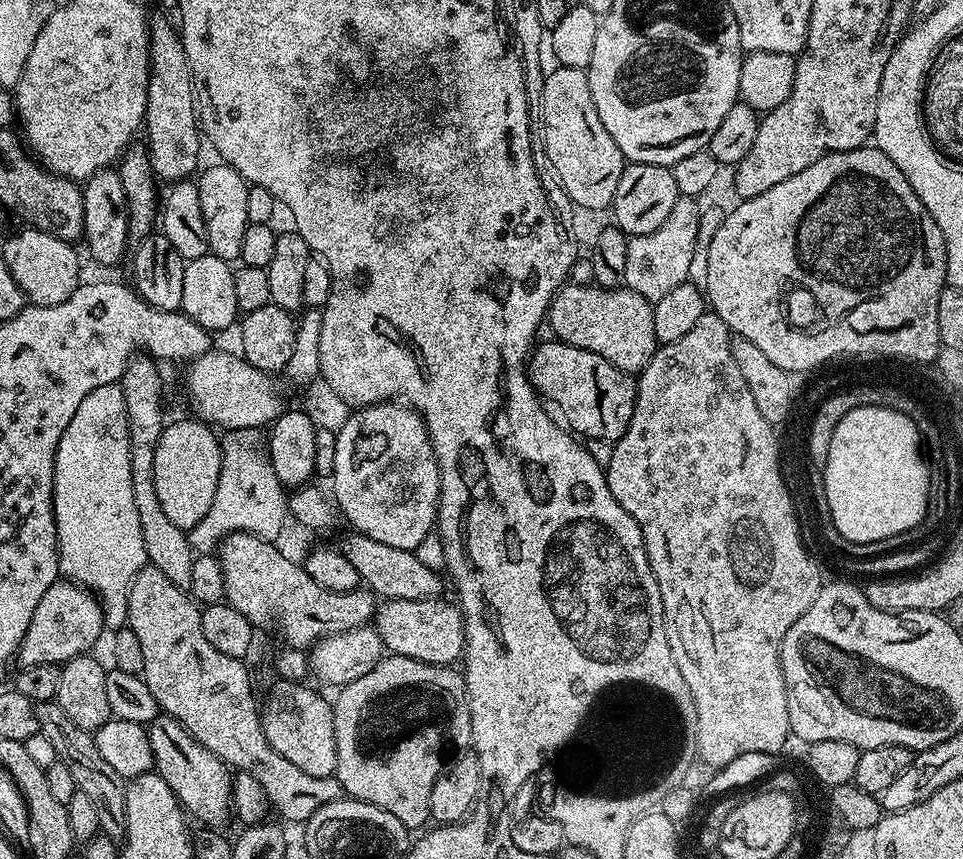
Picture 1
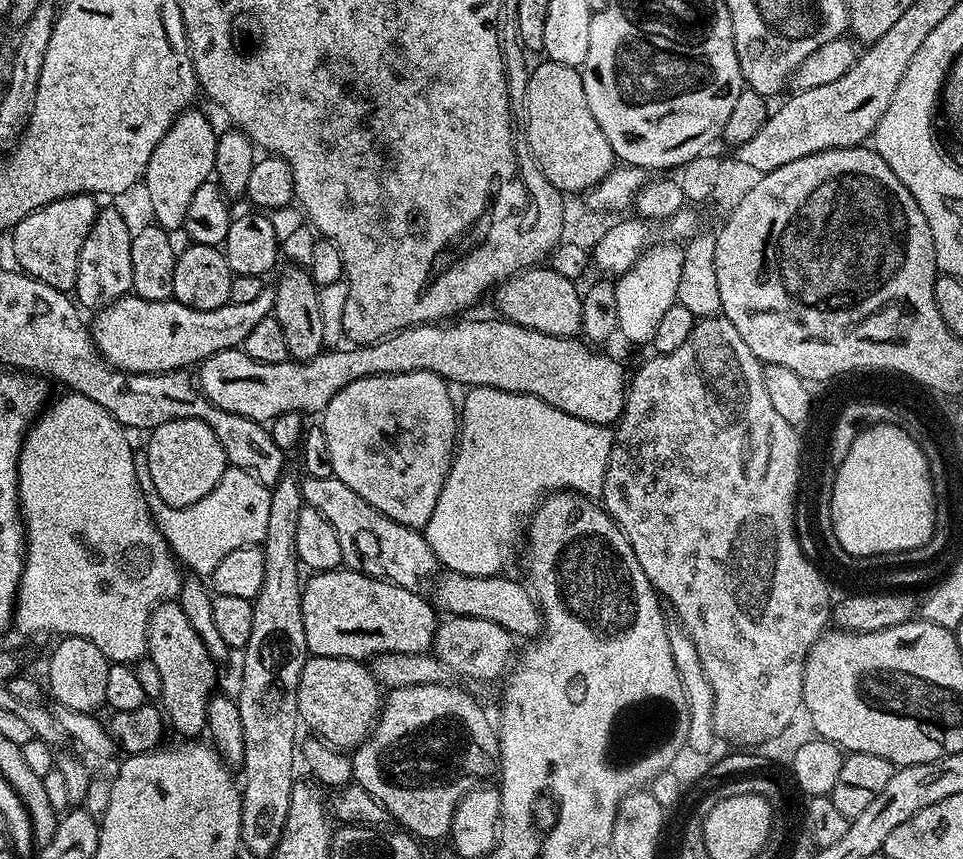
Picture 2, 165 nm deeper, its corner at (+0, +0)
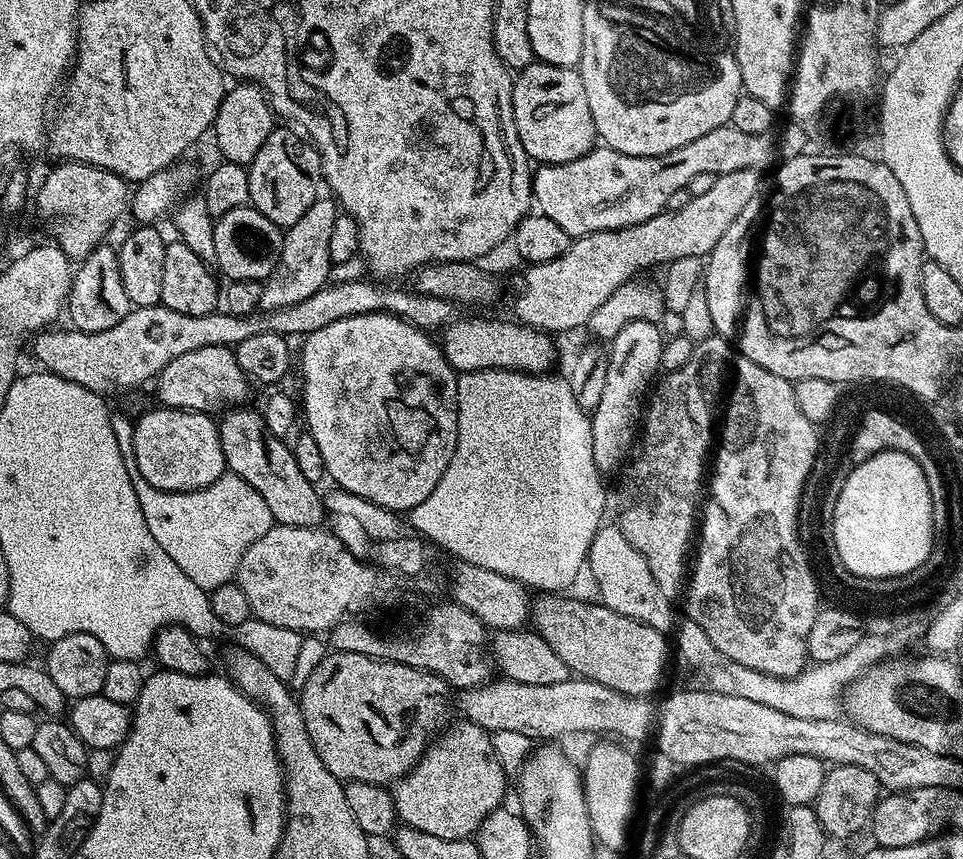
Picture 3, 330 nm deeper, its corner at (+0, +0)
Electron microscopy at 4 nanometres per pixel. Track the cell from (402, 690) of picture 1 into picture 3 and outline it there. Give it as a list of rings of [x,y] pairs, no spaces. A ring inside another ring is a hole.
[[[460,718],[457,721],[457,724],[450,725],[444,733],[441,731],[429,743],[416,764],[395,781],[391,793],[401,825],[414,830],[422,830],[425,834],[435,834],[437,838],[466,840],[475,837],[478,826],[482,826],[482,822],[495,808],[505,803],[504,777],[506,777],[506,771],[495,754],[490,733],[482,726],[471,724],[469,720]]]

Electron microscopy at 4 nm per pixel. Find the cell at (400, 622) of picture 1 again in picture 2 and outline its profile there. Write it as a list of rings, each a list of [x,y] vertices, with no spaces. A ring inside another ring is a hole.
[[[448,616],[437,623],[432,648],[436,659],[443,662],[449,673],[456,675],[457,672],[458,675],[469,676],[472,680],[499,681],[513,663],[514,653],[517,651],[515,643],[517,641],[512,633],[494,622],[486,622],[473,616]]]

